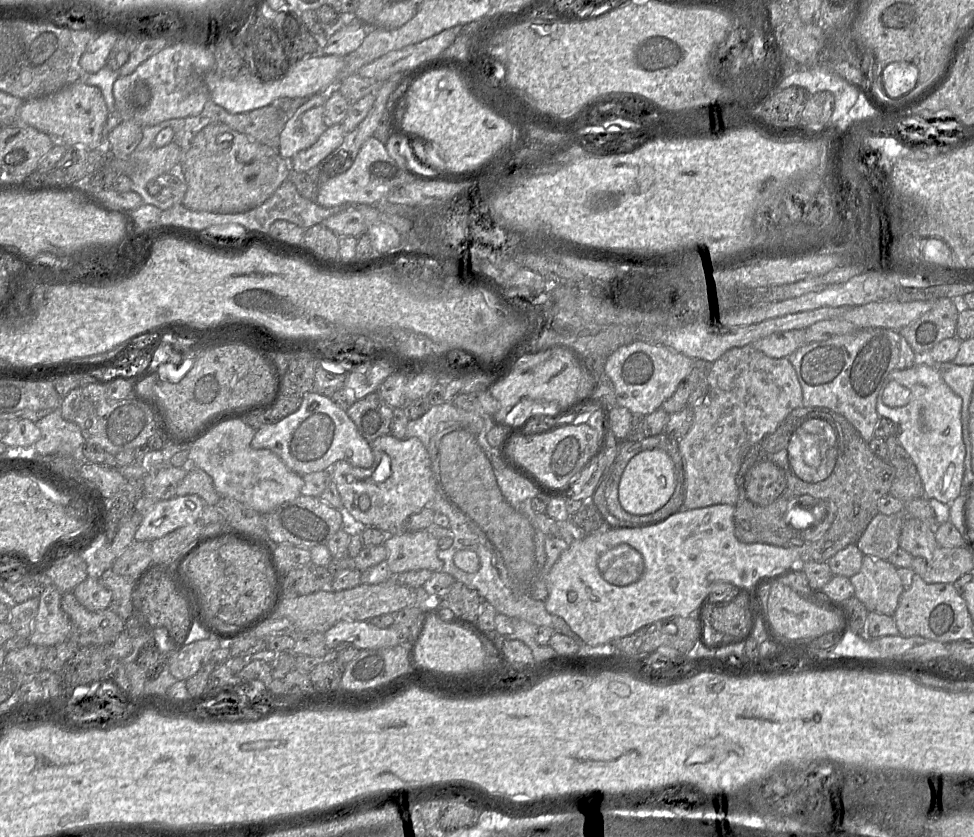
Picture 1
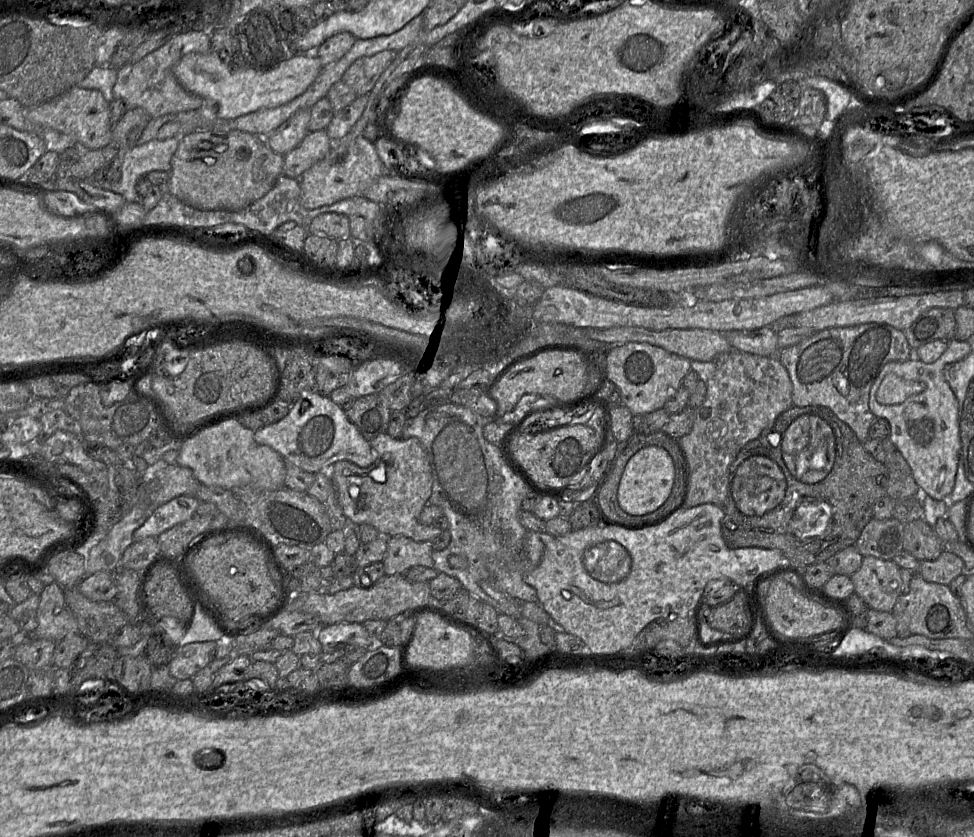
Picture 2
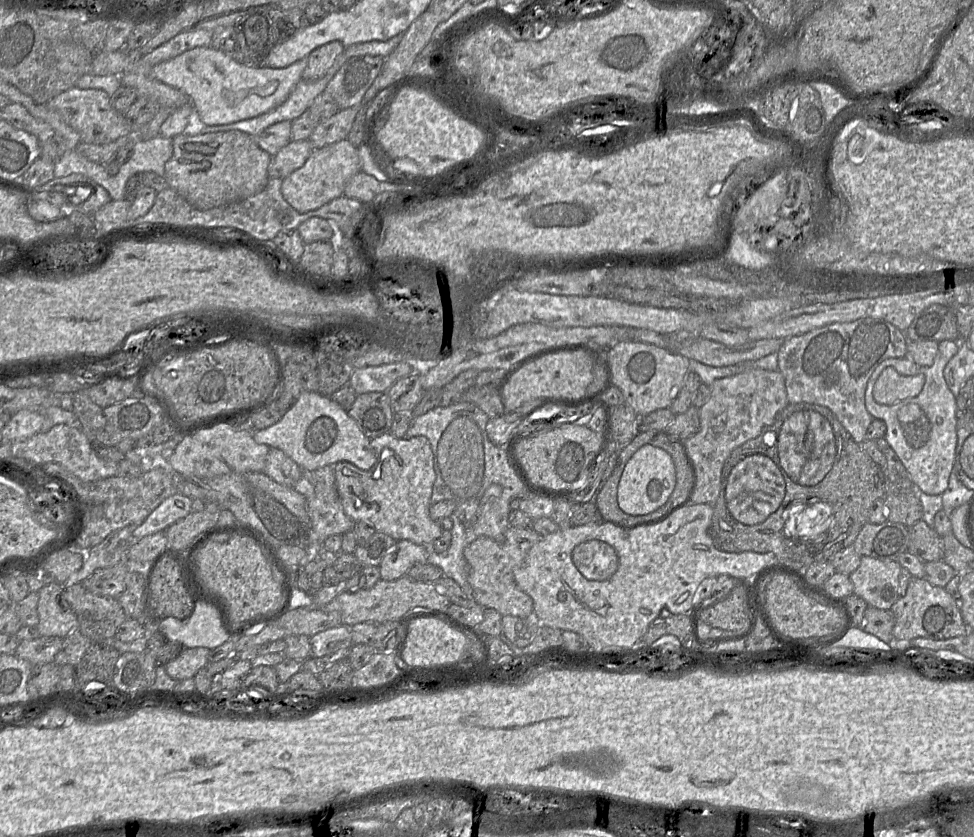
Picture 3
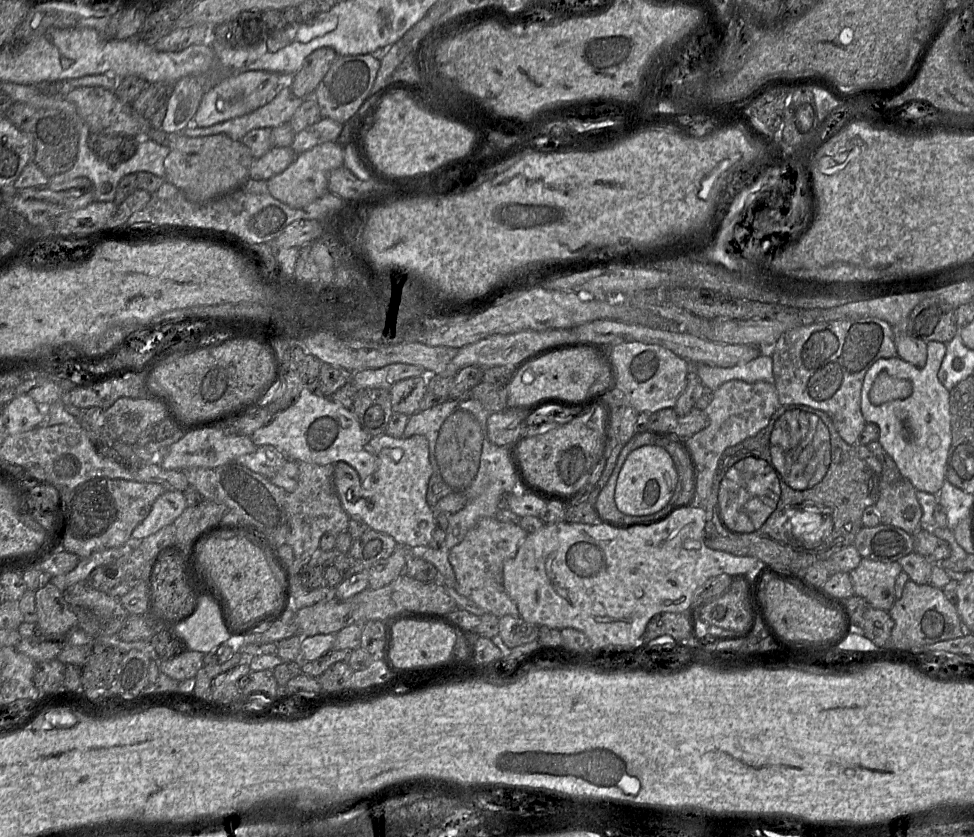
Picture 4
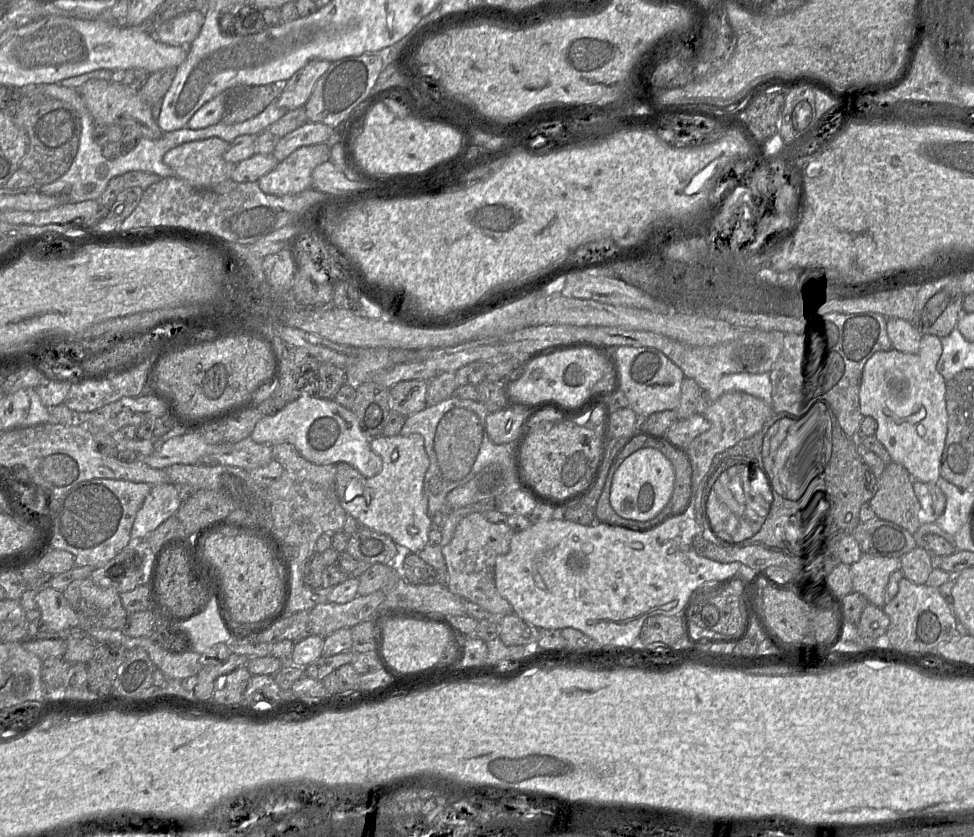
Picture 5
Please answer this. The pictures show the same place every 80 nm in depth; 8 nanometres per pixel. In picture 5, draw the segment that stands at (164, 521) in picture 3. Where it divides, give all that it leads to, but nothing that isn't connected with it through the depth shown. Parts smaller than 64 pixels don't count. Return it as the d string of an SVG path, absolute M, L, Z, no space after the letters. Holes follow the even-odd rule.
M162 483L151 485L152 489L136 514L131 539L141 541L170 516L175 515L181 506L176 485Z

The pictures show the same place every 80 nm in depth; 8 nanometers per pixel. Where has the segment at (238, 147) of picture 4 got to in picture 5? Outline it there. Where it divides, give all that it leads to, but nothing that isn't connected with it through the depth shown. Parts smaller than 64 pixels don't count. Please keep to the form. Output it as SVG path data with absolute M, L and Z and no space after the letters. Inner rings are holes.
M218 137L195 140L171 148L163 161L191 186L208 189L231 179L236 164L224 159L228 148L229 143Z

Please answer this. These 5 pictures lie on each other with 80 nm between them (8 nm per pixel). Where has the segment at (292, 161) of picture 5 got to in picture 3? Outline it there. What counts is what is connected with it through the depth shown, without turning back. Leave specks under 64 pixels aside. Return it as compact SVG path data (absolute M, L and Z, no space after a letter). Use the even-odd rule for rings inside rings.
M345 138L320 149L314 149L300 168L283 179L281 192L295 210L299 212L315 210L343 195L346 184L360 171L361 159L358 148Z

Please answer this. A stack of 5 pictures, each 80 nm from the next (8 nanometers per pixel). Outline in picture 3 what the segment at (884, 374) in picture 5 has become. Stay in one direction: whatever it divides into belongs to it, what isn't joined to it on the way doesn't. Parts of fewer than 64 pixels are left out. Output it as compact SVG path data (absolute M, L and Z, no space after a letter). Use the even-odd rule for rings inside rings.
M944 340L939 342L938 351L932 365L919 366L908 356L902 358L888 358L883 360L869 377L865 390L865 407L874 419L884 421L886 431L884 438L903 463L913 487L919 493L942 495L948 486L950 474L953 470L957 447L956 432L956 397L948 388L943 375L944 368L949 360L957 353L958 342ZM891 367L901 375L923 374L925 384L921 392L912 398L907 398L893 405L881 405L873 398L873 388L881 372ZM907 404L917 404L927 418L927 424L922 424L922 445L919 448L910 447L904 437L901 423L898 420L898 410Z

